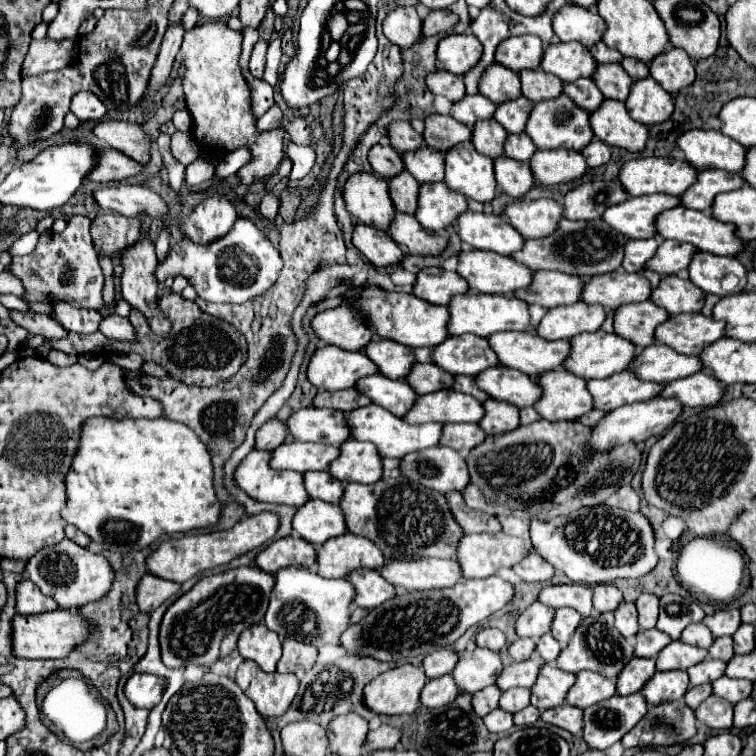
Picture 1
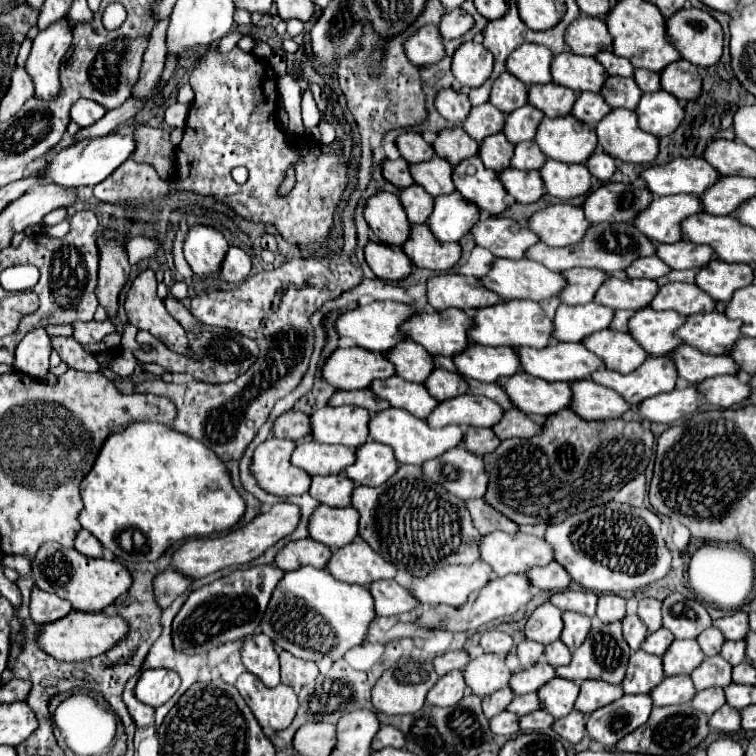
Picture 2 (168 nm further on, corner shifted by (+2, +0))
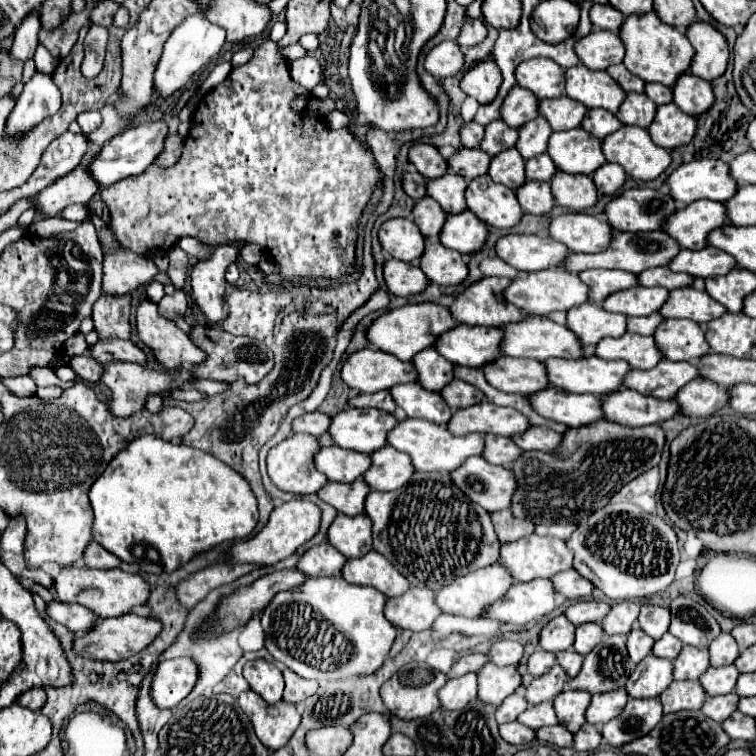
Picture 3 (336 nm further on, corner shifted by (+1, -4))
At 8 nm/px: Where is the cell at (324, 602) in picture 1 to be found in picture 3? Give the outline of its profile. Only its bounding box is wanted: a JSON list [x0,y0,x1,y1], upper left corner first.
[262,578,396,680]

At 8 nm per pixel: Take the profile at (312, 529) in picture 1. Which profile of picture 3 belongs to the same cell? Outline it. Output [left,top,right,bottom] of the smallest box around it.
[328,514,372,558]

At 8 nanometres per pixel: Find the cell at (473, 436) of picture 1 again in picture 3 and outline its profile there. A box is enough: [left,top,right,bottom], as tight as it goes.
[482,434,522,468]

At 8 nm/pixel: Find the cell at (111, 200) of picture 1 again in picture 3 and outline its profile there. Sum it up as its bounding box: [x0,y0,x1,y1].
[190,244,238,324]

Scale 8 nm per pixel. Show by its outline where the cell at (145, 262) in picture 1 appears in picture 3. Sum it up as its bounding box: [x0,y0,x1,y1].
[136,298,206,370]

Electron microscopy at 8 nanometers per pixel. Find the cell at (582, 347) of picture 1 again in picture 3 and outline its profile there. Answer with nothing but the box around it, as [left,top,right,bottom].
[596,332,662,370]

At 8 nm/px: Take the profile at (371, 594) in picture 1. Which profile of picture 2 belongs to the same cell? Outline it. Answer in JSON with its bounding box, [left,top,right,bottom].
[369,580,417,616]

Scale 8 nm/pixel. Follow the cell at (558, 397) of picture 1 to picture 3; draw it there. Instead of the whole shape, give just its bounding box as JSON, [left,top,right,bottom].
[602,390,678,426]

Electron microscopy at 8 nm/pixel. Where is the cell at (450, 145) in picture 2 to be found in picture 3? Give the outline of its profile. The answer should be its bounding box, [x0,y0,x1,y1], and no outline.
[448,148,490,182]

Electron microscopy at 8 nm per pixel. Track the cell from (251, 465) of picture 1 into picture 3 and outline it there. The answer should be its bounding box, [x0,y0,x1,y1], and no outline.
[266,434,326,496]

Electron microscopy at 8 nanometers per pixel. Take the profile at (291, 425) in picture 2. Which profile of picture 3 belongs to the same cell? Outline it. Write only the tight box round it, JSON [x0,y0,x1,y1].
[292,412,330,438]

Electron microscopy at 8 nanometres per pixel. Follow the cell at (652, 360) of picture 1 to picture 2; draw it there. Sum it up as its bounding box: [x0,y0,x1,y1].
[671,344,739,384]

